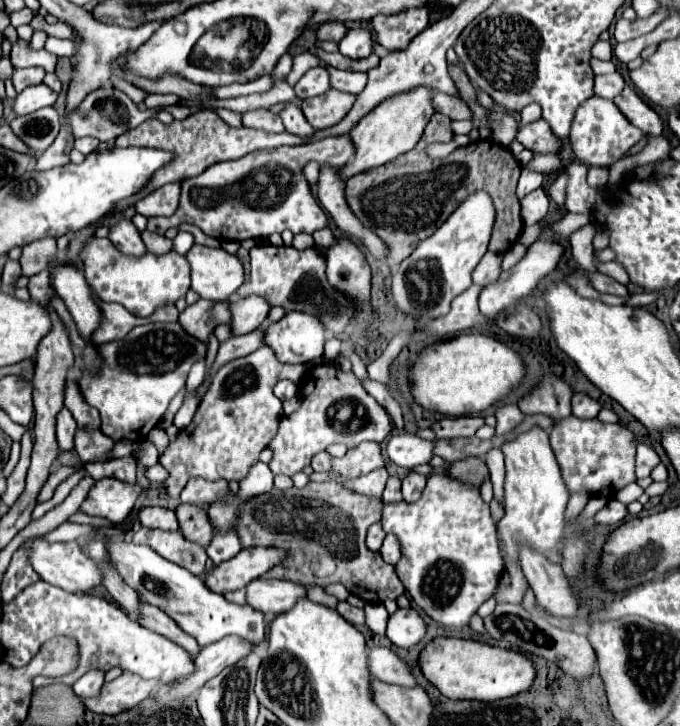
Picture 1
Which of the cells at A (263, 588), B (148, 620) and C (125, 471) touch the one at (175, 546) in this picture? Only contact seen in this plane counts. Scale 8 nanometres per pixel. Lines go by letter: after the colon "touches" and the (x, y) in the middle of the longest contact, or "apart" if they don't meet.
A: apart
B: apart
C: apart

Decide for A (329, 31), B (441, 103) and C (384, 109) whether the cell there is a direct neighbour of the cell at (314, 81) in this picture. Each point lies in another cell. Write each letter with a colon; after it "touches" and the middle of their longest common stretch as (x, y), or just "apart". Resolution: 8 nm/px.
A: apart
B: apart
C: apart

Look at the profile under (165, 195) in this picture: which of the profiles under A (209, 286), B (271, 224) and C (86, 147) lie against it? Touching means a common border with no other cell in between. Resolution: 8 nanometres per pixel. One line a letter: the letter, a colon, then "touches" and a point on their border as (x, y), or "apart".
A: apart
B: touches (175, 209)
C: apart

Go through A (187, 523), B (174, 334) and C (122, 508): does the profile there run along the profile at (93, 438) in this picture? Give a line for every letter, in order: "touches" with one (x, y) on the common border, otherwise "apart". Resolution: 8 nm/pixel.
A: apart
B: touches (107, 435)
C: apart

